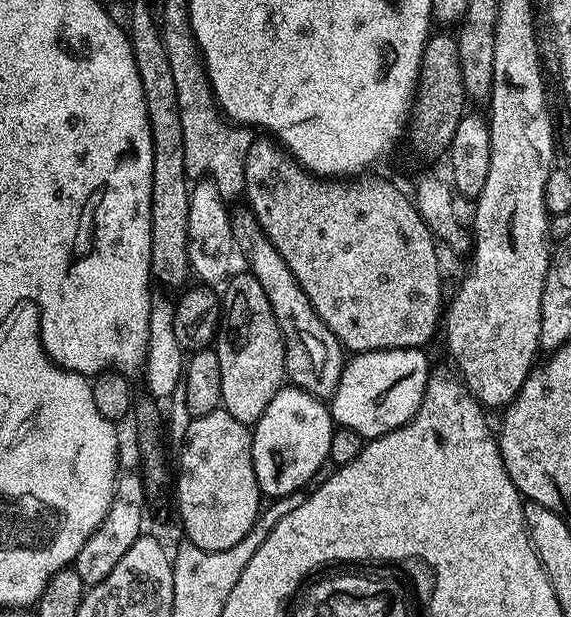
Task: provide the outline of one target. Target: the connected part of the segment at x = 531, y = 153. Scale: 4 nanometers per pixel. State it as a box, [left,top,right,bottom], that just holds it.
[444,50,555,408]

